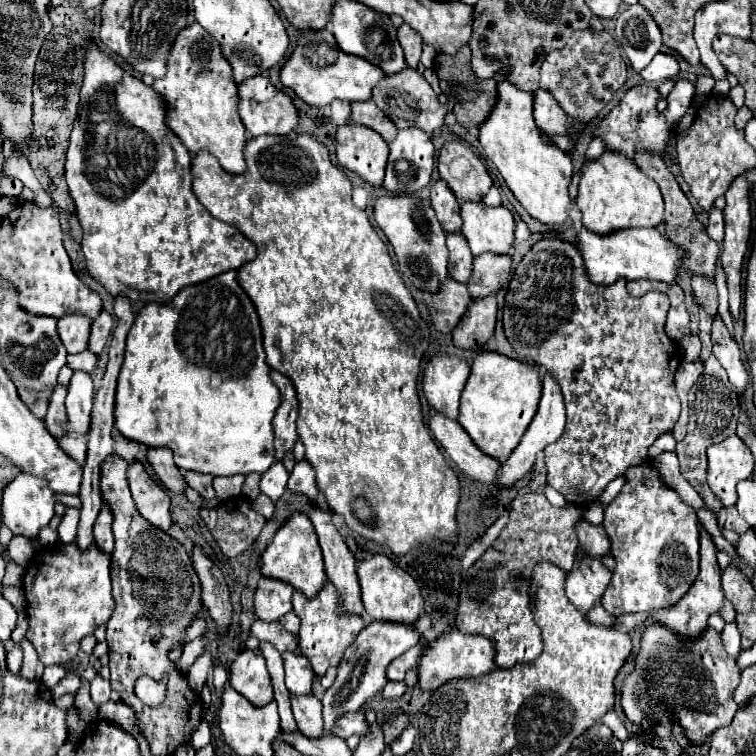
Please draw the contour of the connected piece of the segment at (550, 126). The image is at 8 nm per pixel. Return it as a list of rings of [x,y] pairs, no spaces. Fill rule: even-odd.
[[[544,89],[536,91],[536,103],[534,103],[534,119],[540,129],[544,129],[548,135],[570,135],[574,133],[574,121],[572,115],[560,109],[558,101]]]

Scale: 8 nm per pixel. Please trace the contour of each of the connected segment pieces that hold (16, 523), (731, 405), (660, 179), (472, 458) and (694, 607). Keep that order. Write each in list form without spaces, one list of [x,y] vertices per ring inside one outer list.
[[[20,473],[12,483],[4,487],[4,499],[2,499],[2,523],[14,533],[24,537],[38,537],[40,529],[46,527],[54,515],[54,491],[48,489],[48,483],[44,479],[36,479],[32,475]]]
[[[710,357],[704,363],[704,371],[702,371],[700,379],[690,389],[688,403],[690,403],[688,433],[686,433],[684,441],[676,443],[676,455],[678,455],[684,479],[700,493],[700,497],[706,503],[706,507],[712,509],[718,515],[724,507],[722,507],[720,499],[710,491],[710,487],[706,483],[706,447],[712,445],[712,443],[720,443],[722,439],[726,439],[726,437],[736,433],[736,423],[738,423],[740,409],[738,409],[736,389],[728,381],[728,375],[726,375],[724,367],[714,357]]]
[[[640,151],[636,153],[636,165],[648,175],[652,177],[660,191],[662,191],[662,197],[664,197],[664,203],[666,203],[666,213],[664,213],[664,223],[666,223],[666,237],[672,239],[676,245],[684,247],[686,251],[686,257],[684,257],[684,269],[686,271],[692,271],[692,273],[702,273],[702,275],[714,275],[714,263],[716,263],[716,257],[720,255],[720,247],[716,241],[712,241],[704,229],[704,225],[698,221],[696,217],[696,211],[690,203],[690,199],[684,195],[684,191],[680,189],[676,177],[670,173],[670,169],[666,167],[664,159],[648,153],[648,151]]]
[[[434,415],[428,421],[434,439],[444,447],[448,457],[460,467],[460,471],[484,485],[494,485],[500,461],[482,453],[474,441],[468,437],[464,427],[458,421],[444,419],[444,415]]]
[[[700,529],[702,535],[700,535],[700,575],[696,579],[696,583],[690,587],[688,595],[684,595],[684,599],[680,599],[680,603],[676,603],[676,607],[668,607],[668,609],[660,609],[660,611],[654,611],[654,613],[628,613],[628,615],[622,615],[618,621],[628,627],[628,629],[634,629],[636,625],[646,625],[646,623],[660,623],[664,627],[668,627],[672,633],[676,633],[678,637],[682,639],[688,639],[688,641],[696,641],[708,627],[708,617],[718,613],[722,603],[724,603],[724,593],[722,593],[722,585],[720,585],[720,567],[716,563],[716,547],[710,539],[710,535]]]

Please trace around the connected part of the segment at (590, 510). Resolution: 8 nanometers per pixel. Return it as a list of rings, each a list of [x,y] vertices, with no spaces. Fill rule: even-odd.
[[[590,503],[584,507],[584,519],[590,523],[602,523],[604,521],[604,505],[600,503]]]

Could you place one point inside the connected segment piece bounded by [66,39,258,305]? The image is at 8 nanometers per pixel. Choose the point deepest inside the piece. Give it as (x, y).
(146, 235)

